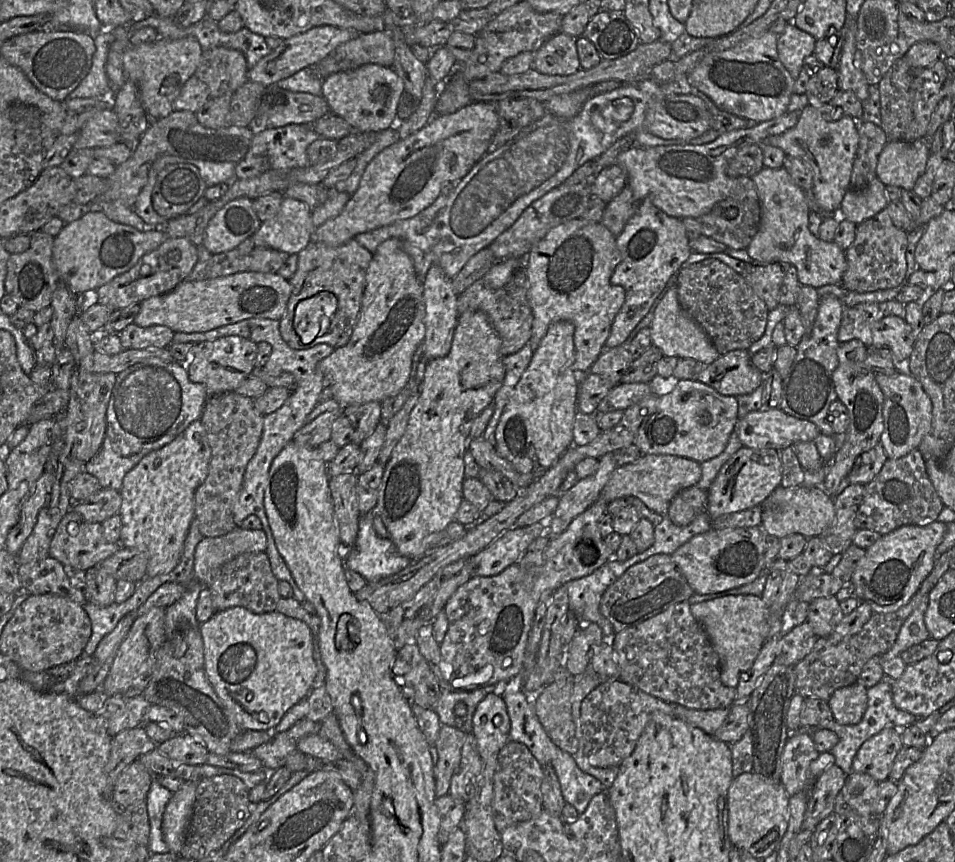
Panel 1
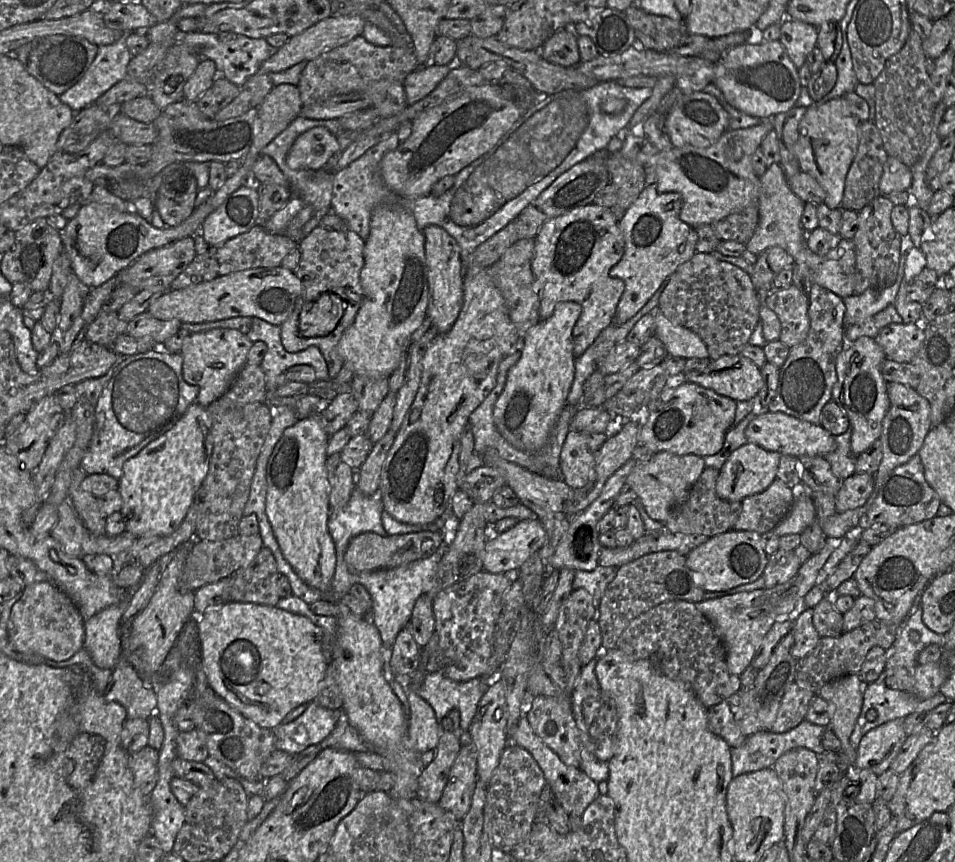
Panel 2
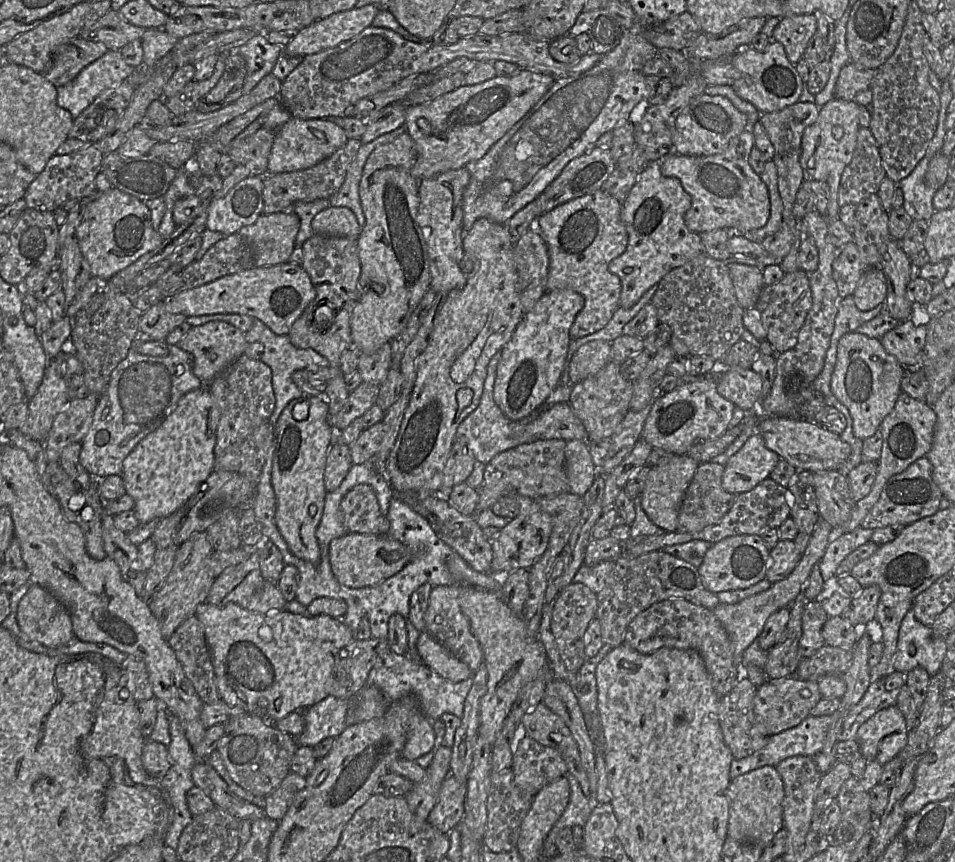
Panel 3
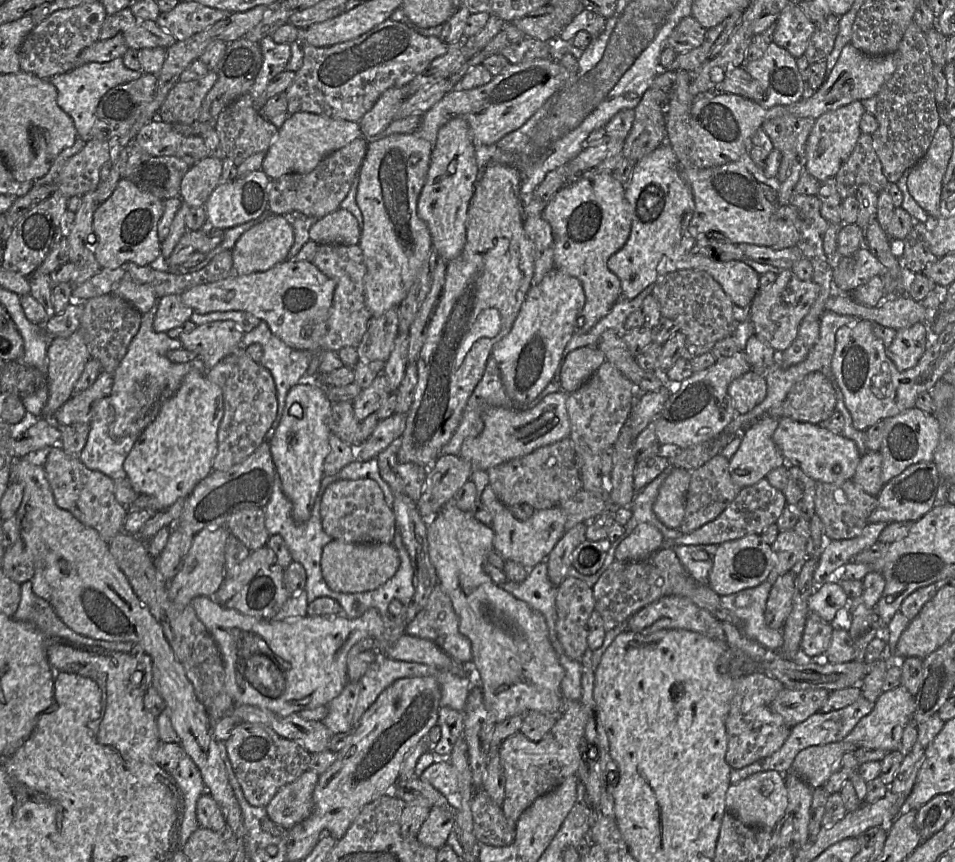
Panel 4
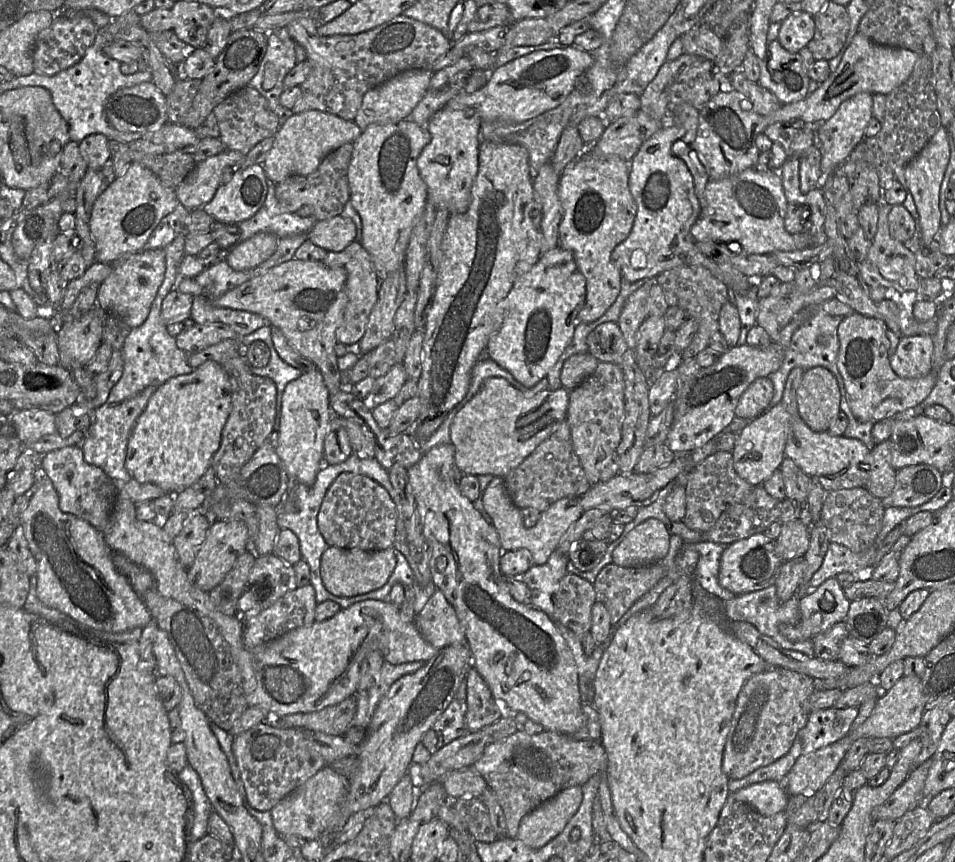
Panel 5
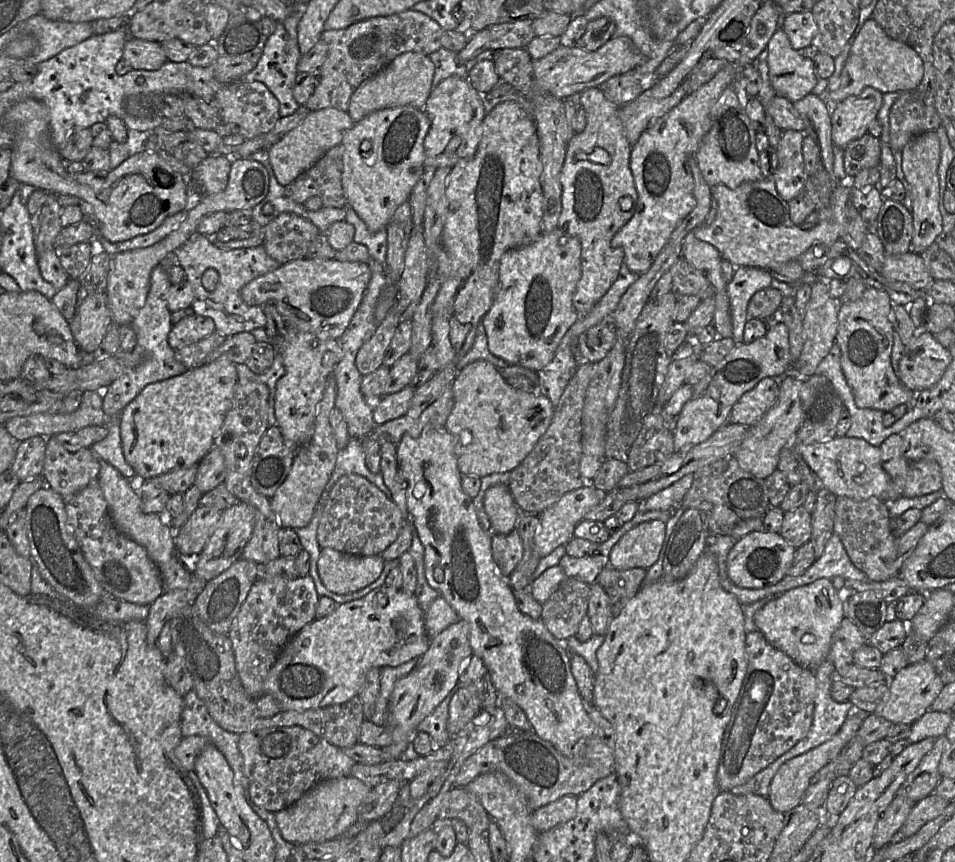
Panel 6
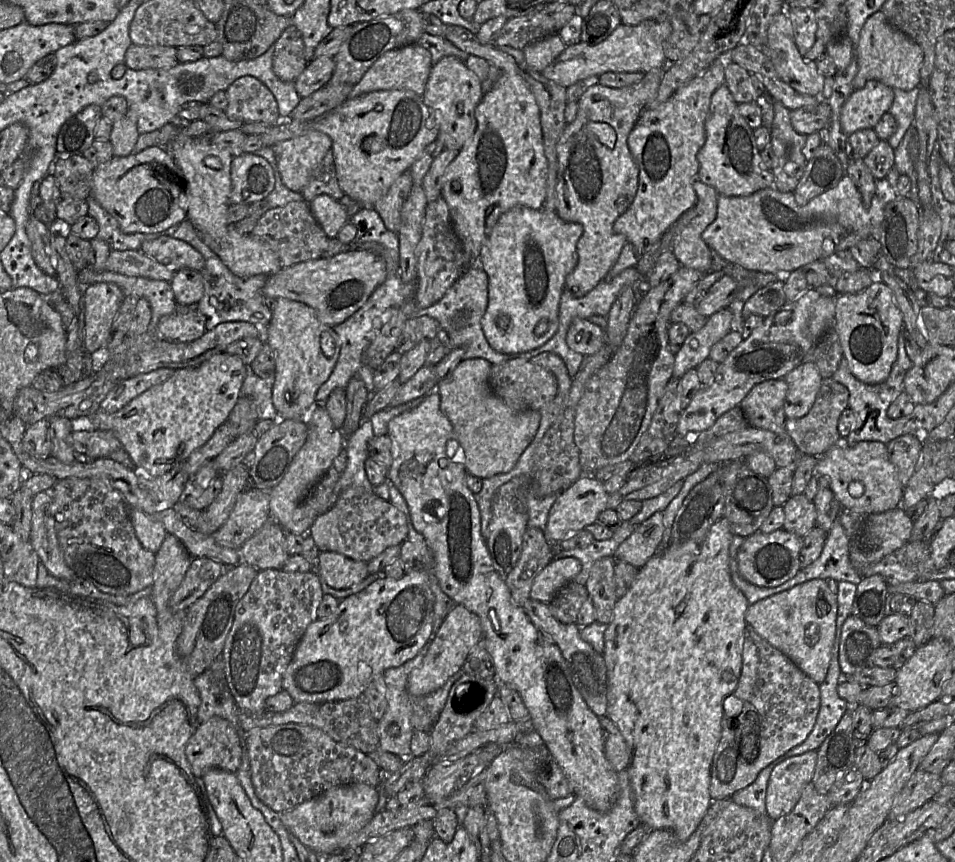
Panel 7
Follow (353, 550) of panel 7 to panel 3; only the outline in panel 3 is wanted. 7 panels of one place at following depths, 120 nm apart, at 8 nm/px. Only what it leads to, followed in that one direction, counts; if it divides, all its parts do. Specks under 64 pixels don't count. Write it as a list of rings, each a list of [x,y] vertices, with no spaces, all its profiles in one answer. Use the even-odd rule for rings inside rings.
[[[358,484],[349,490],[340,504],[344,525],[349,533],[387,534],[390,522],[384,516],[373,488]]]

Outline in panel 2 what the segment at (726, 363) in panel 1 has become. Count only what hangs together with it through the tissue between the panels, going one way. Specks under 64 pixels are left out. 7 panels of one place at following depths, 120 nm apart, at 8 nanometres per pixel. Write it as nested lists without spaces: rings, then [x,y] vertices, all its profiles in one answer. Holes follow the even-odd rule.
[[[741,354],[724,355],[717,360],[711,360],[706,368],[682,373],[680,378],[684,382],[712,389],[717,394],[731,398],[736,402],[757,399],[763,386],[761,368]]]

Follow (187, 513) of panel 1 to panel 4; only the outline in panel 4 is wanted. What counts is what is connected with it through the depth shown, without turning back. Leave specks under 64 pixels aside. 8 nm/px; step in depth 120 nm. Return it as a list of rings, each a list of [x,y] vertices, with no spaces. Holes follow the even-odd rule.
[[[189,372],[177,392],[162,405],[156,418],[136,440],[124,461],[124,470],[133,489],[138,494],[153,496],[158,502],[158,511],[189,496],[195,486],[213,471],[213,461],[218,452],[218,429],[223,415],[221,388],[207,379],[206,372]]]

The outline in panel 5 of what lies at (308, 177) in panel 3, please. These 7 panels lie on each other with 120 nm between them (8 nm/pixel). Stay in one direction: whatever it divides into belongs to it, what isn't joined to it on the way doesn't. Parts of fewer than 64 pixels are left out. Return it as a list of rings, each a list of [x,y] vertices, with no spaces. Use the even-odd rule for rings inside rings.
[[[346,143],[330,152],[318,168],[308,175],[291,175],[284,181],[276,183],[275,195],[279,204],[289,212],[296,212],[303,205],[313,207],[313,217],[325,220],[342,213],[350,200],[348,167],[353,152],[353,143]]]

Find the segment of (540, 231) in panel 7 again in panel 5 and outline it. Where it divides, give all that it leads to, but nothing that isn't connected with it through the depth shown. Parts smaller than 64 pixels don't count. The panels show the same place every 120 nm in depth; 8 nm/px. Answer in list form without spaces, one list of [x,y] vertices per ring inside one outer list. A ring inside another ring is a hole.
[[[560,246],[542,254],[538,262],[519,276],[504,300],[504,321],[487,343],[490,358],[506,369],[523,386],[531,388],[546,378],[565,348],[570,344],[578,313],[586,299],[586,279],[578,269],[574,255]]]

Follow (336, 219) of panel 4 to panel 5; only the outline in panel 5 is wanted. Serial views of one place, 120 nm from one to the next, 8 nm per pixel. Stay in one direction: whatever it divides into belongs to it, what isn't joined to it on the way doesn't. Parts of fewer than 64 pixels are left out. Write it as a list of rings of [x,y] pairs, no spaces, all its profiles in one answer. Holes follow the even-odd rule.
[[[341,214],[315,223],[307,234],[311,242],[325,250],[340,252],[356,237],[356,225]]]

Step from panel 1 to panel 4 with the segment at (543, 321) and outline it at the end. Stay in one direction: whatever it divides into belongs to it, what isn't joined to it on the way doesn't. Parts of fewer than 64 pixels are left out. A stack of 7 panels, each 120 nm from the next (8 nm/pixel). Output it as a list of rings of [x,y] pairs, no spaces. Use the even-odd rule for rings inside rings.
[[[612,173],[583,178],[561,188],[542,217],[553,231],[554,268],[577,278],[582,284],[585,304],[577,316],[574,333],[584,334],[621,298],[620,280],[608,269],[608,260],[626,244],[631,234],[632,214],[626,187]]]

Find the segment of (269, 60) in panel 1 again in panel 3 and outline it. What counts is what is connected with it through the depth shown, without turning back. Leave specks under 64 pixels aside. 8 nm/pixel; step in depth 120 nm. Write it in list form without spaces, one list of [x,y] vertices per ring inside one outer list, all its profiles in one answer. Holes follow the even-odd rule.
[[[375,4],[332,14],[298,31],[284,47],[289,57],[304,57],[346,42],[370,27],[381,10]]]

